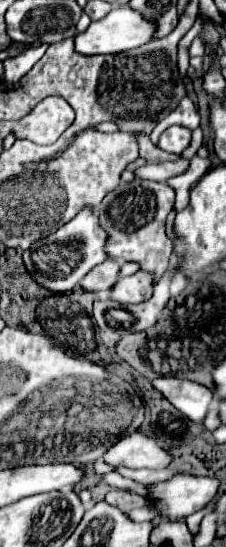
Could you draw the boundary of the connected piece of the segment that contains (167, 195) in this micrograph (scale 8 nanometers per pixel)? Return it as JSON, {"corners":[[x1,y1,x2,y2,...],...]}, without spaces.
{"corners":[[135,177,131,183,121,183,115,191,103,197,99,203,99,219,103,229,109,233,107,253,113,259,121,261,137,261,141,269,151,271,155,281,163,277,169,269,169,259,173,255,173,241,165,235,165,219,175,203,175,191,165,183,145,181]]}

